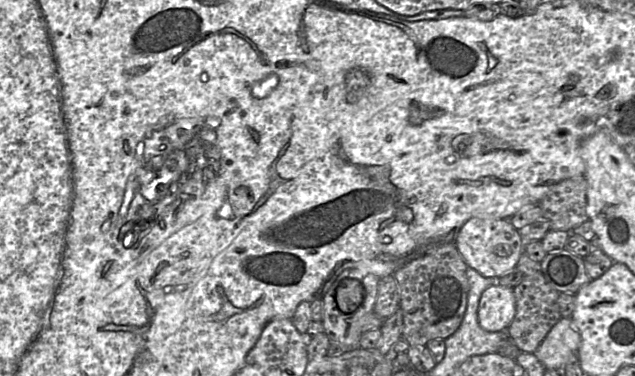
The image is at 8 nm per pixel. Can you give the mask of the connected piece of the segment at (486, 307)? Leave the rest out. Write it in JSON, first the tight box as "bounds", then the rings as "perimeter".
{"bounds":[478,282,516,332],"perimeter":[[[497,282],[489,286],[481,295],[478,305],[478,323],[487,332],[505,331],[516,313],[516,301],[513,288],[499,285]]]}

